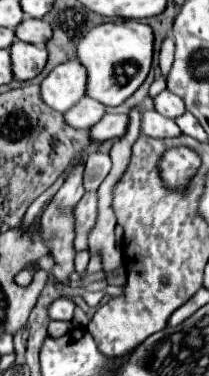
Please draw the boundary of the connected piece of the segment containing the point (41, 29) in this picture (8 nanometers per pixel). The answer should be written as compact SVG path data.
M24 19L16 27L16 37L26 43L46 45L48 39L52 39L52 27L48 27L48 23L44 23L42 19Z

